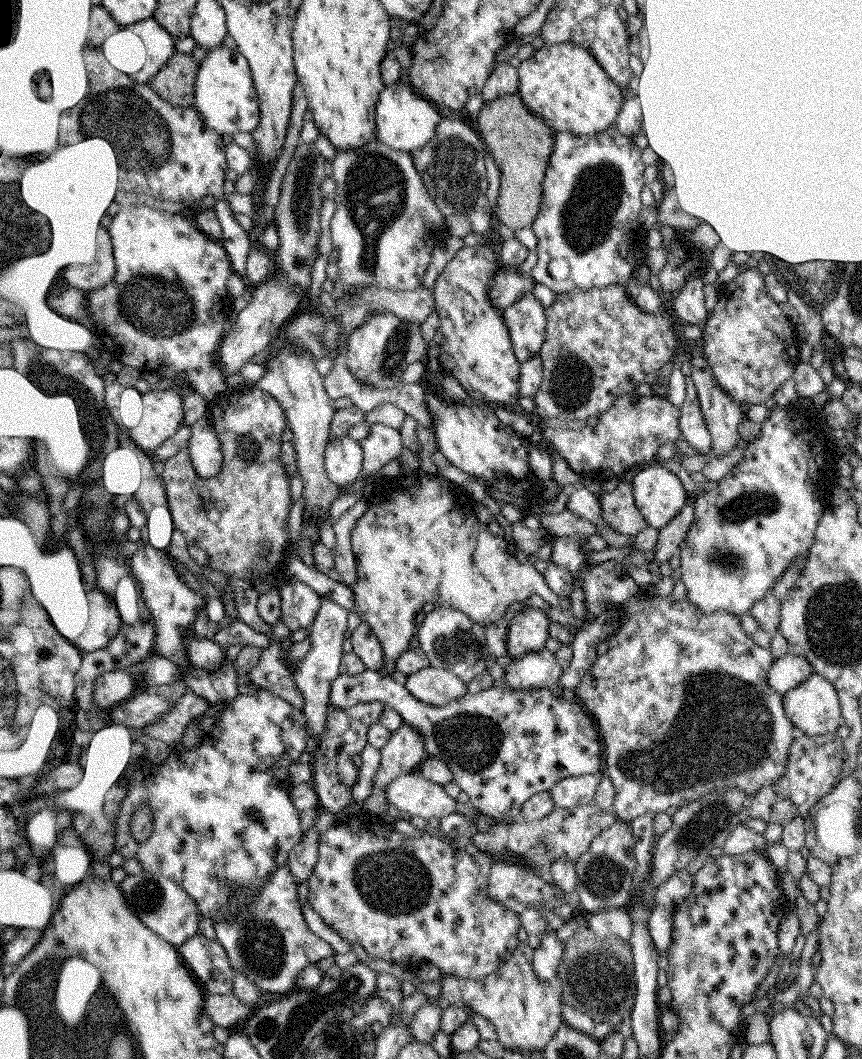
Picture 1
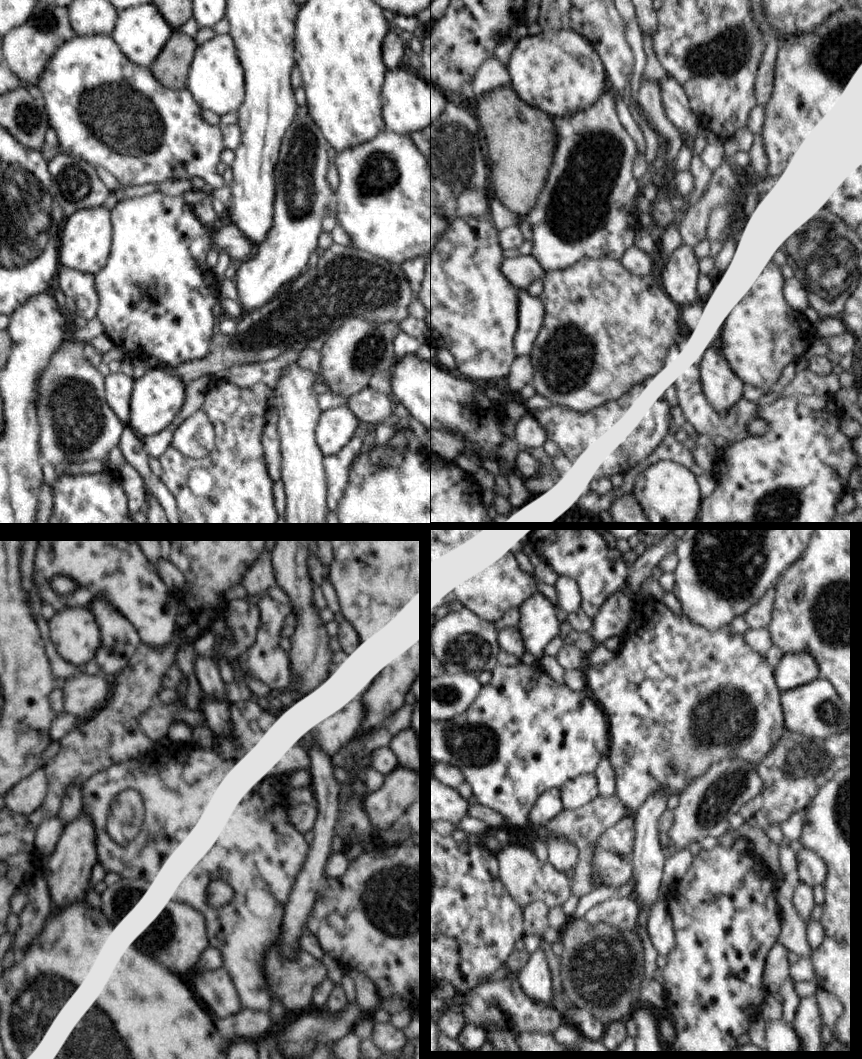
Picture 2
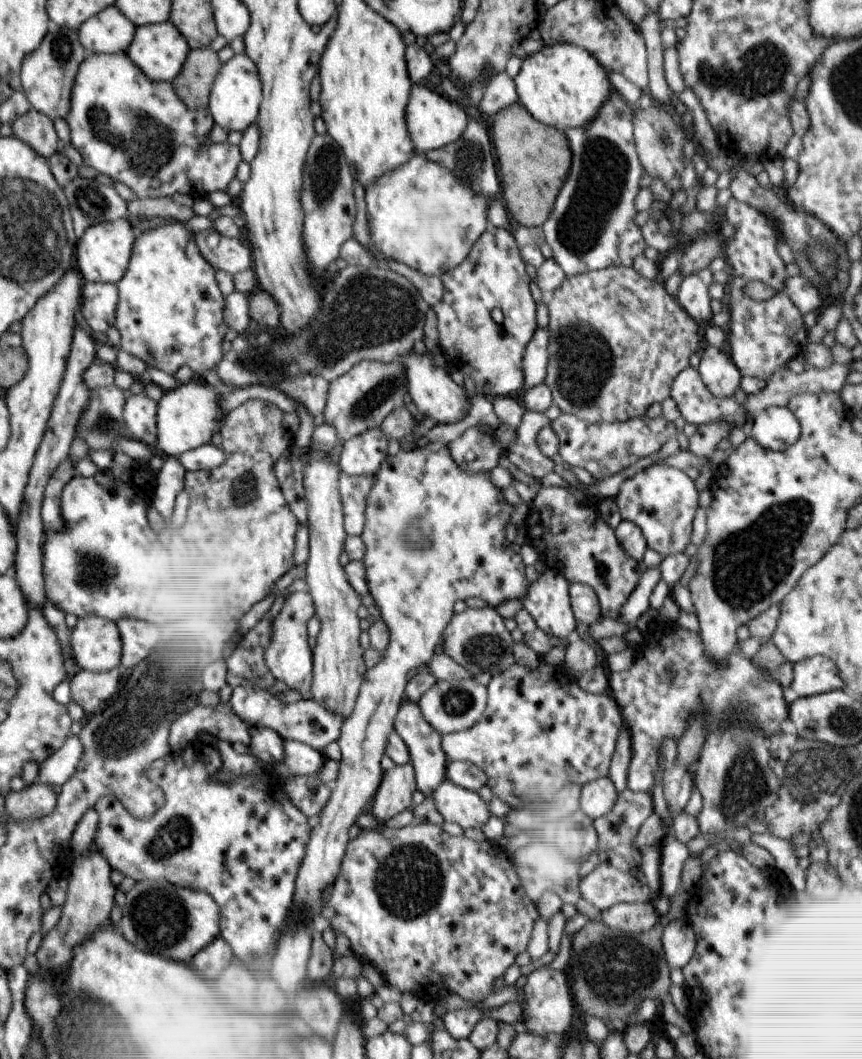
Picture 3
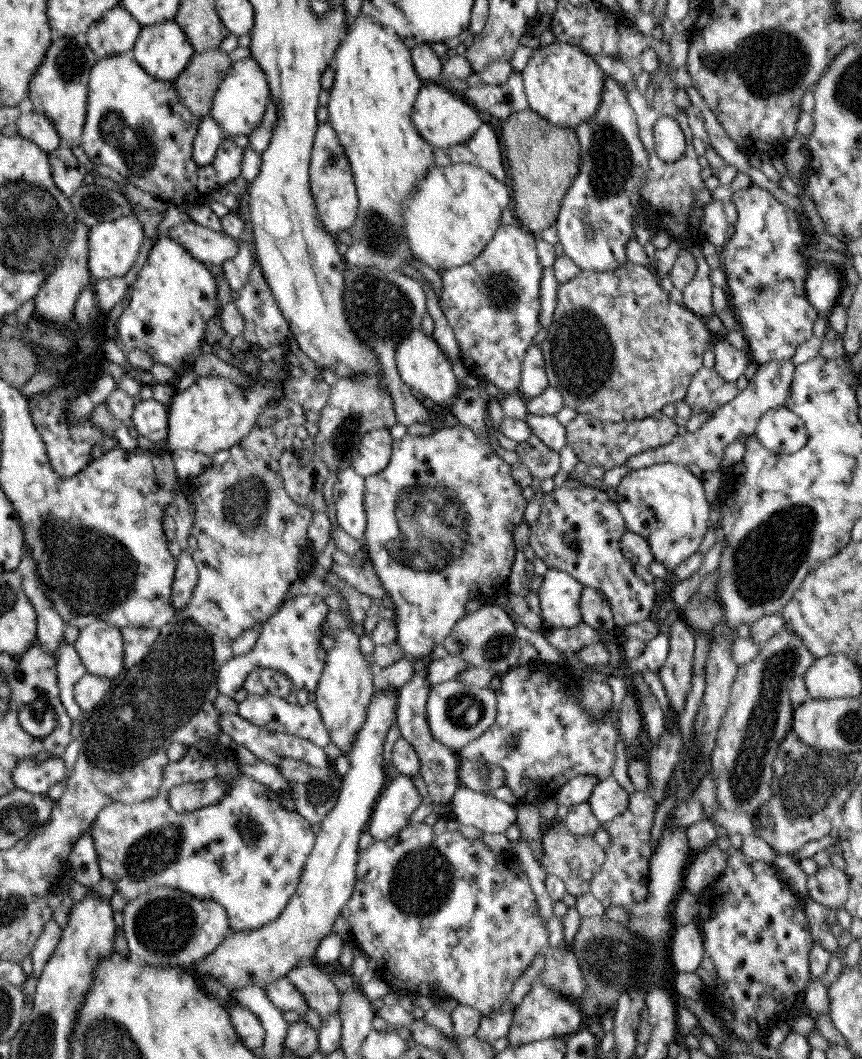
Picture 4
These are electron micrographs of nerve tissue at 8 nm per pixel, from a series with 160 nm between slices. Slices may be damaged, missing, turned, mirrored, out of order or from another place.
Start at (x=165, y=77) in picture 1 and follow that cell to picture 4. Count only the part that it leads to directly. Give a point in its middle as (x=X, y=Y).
(x=197, y=85)

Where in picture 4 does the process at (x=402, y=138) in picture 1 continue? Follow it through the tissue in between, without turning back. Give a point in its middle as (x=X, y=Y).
(x=444, y=119)

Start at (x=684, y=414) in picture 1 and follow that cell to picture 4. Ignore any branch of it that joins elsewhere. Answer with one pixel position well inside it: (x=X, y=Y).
(x=708, y=392)

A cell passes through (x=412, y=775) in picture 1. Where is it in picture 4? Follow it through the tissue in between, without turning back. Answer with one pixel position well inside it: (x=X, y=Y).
(x=485, y=812)

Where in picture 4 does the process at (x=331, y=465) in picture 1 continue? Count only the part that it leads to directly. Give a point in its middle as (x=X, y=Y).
(x=375, y=452)

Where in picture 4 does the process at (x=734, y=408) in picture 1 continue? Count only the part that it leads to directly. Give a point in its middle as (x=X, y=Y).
(x=731, y=363)

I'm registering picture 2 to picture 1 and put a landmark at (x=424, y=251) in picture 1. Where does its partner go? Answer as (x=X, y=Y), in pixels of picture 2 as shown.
(x=411, y=233)

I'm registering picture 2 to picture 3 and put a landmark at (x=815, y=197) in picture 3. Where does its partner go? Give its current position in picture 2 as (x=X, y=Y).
(x=832, y=204)

